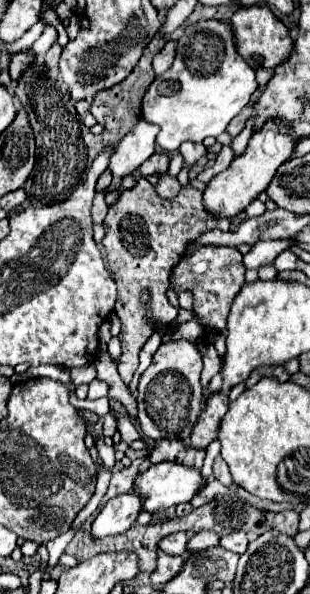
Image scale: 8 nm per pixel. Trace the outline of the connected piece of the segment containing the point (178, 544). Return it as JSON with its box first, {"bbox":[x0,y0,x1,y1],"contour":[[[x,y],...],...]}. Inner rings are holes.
{"bbox":[159,531,187,555],"contour":[[[183,531],[167,535],[165,539],[161,539],[159,547],[169,555],[183,555],[187,551],[187,535]]]}

